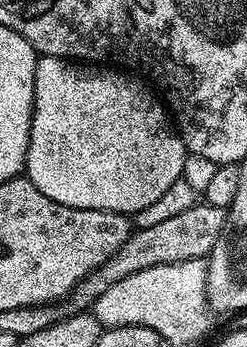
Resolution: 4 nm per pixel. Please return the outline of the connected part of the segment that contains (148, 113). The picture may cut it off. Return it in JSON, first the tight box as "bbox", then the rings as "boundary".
{"bbox":[24,55,187,214],"boundary":[[[39,55],[36,74],[34,75],[32,130],[30,131],[24,172],[28,179],[34,183],[36,190],[40,190],[40,194],[48,194],[48,198],[52,198],[52,202],[60,202],[64,206],[72,206],[73,208],[91,208],[92,210],[104,210],[105,212],[133,214],[144,210],[144,206],[156,202],[156,198],[162,197],[168,191],[168,186],[172,186],[172,182],[183,179],[182,171],[187,155],[184,142],[178,134],[177,127],[172,123],[172,117],[165,103],[137,75],[126,70],[119,70],[114,66],[93,68],[83,66],[78,62],[62,60],[58,56]]]}

